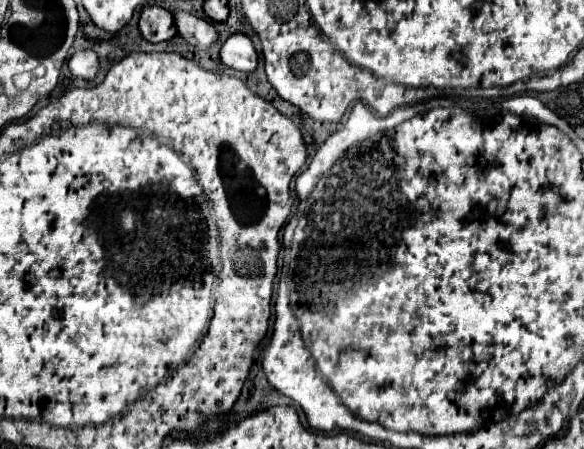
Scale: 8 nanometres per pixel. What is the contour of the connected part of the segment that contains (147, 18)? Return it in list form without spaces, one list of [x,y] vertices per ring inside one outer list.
[[[147,6],[143,8],[139,30],[145,40],[149,42],[165,42],[177,36],[177,26],[173,14],[161,6]]]

